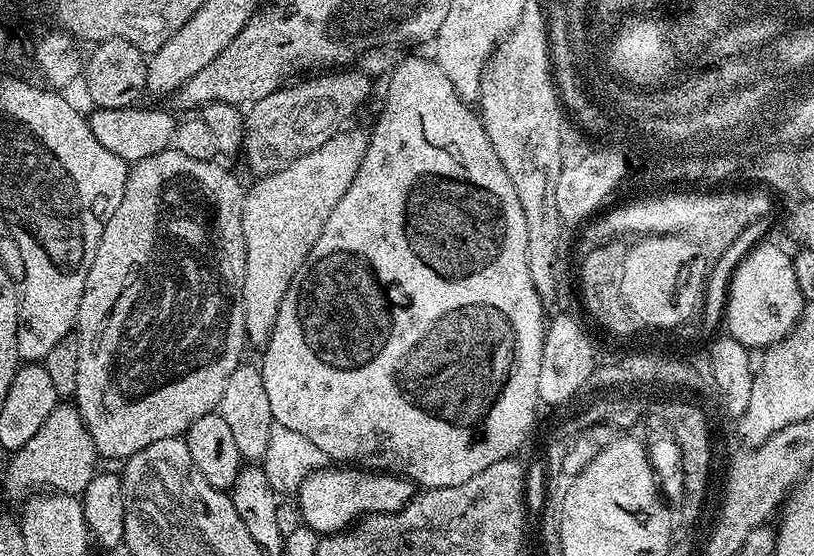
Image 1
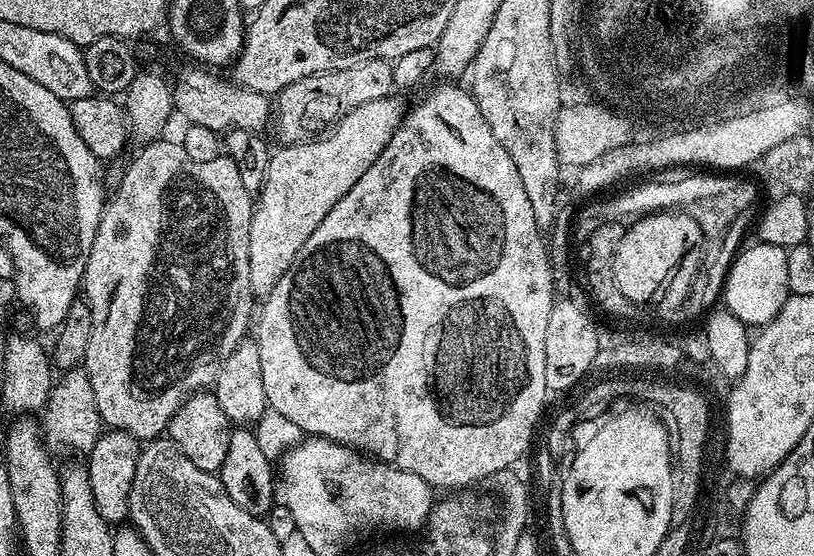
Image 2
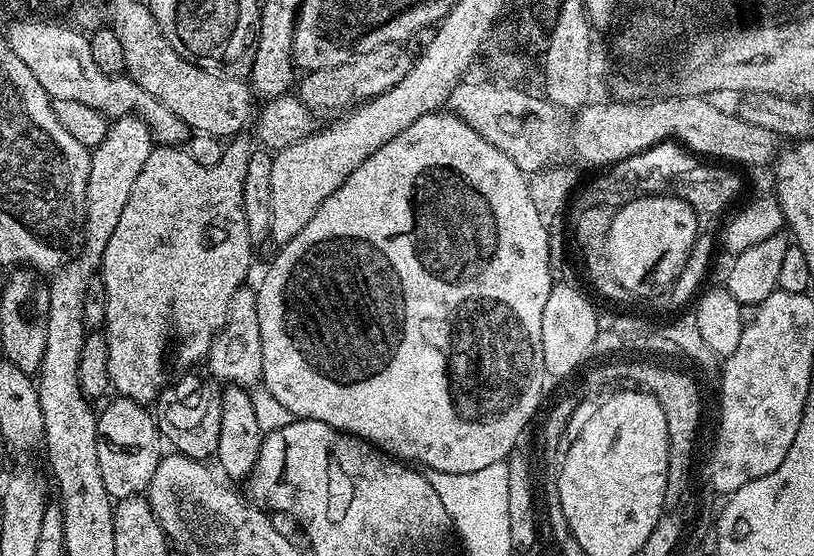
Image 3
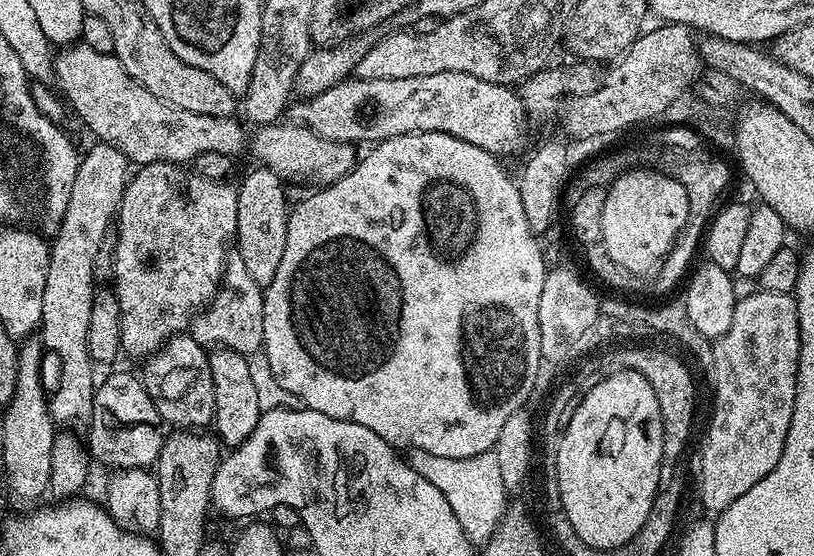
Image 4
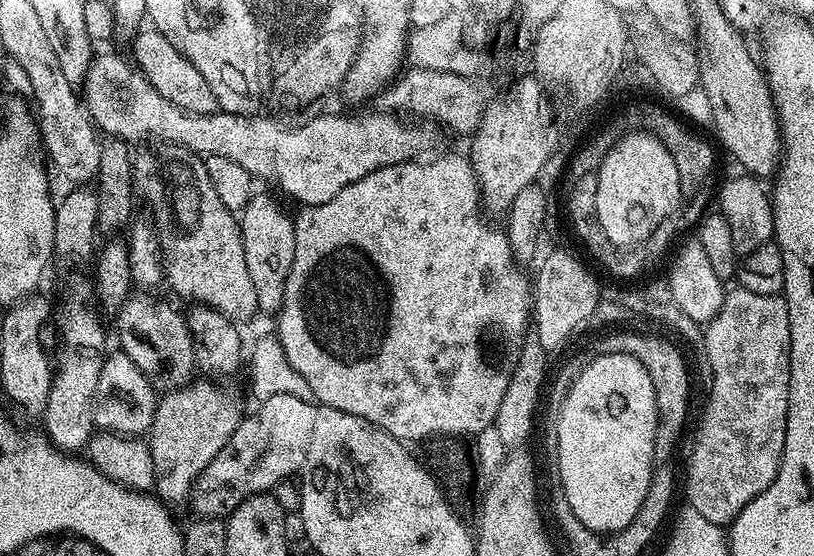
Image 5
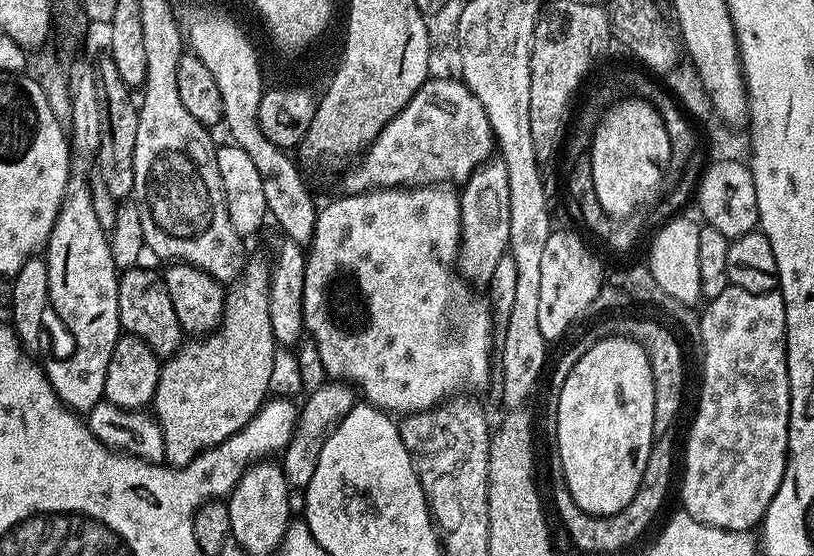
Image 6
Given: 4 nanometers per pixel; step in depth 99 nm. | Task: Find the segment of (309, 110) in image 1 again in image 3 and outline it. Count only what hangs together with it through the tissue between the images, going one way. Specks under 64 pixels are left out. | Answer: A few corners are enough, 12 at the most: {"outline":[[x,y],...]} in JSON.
{"outline":[[378,46],[307,73],[298,95],[313,113],[348,110],[398,86],[414,56]]}

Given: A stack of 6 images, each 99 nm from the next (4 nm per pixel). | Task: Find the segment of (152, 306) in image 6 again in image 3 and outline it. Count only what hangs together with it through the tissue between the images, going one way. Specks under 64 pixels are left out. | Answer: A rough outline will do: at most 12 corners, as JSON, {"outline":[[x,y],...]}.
{"outline":[[181,375],[154,404],[179,455],[215,457],[222,388]]}

